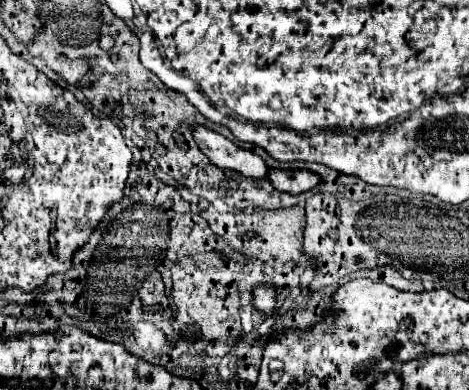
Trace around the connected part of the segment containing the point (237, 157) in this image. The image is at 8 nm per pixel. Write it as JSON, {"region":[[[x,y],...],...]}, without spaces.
{"region":[[[202,126],[194,128],[194,140],[214,166],[224,170],[234,170],[246,178],[256,178],[256,180],[268,178],[270,170],[266,162],[258,154],[236,146],[232,140]]]}

